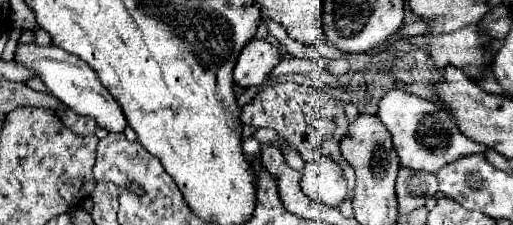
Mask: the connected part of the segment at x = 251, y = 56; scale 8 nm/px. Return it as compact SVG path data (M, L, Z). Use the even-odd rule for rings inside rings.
M252 39L242 49L236 61L234 83L244 89L262 85L278 63L280 63L280 53L272 43L264 39Z

